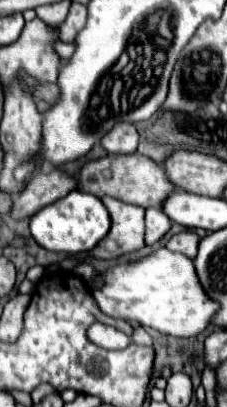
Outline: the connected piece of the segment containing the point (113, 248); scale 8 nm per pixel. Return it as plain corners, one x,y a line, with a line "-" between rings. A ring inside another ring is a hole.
105,196
103,204
111,216
111,230
89,254
99,260
111,260
141,250
145,246
145,208
119,202
111,196

